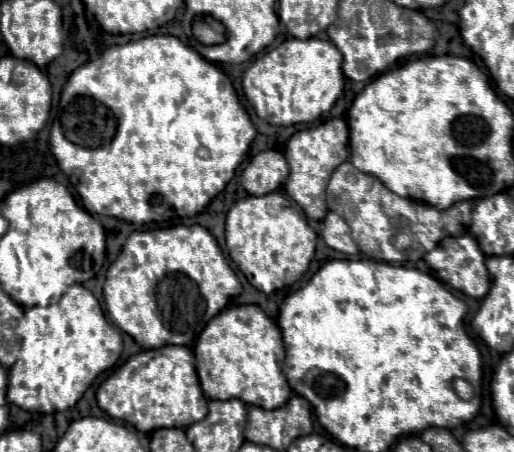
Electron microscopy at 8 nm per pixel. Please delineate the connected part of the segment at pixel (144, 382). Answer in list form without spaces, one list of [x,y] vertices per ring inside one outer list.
[[[163,346],[131,356],[97,390],[97,404],[111,418],[133,424],[139,432],[187,428],[205,418],[207,398],[201,392],[195,358],[187,346]]]

